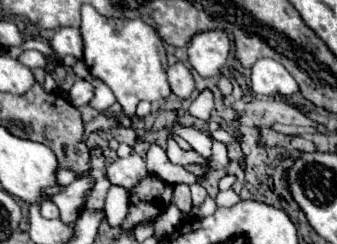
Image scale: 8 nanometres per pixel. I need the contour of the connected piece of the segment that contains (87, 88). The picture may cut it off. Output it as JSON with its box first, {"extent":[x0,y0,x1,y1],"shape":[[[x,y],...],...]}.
{"extent":[70,80,94,106],"shape":[[[76,80],[70,88],[70,102],[74,106],[84,106],[94,98],[94,86],[88,80]]]}

